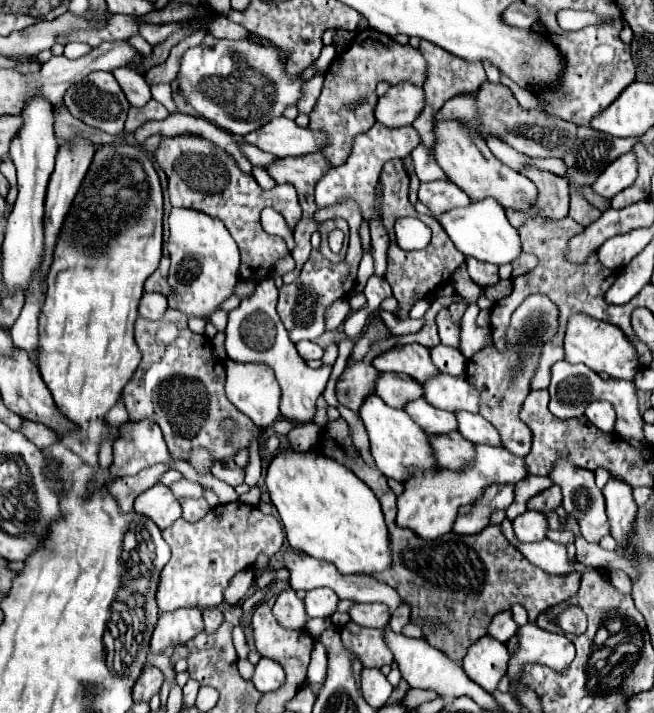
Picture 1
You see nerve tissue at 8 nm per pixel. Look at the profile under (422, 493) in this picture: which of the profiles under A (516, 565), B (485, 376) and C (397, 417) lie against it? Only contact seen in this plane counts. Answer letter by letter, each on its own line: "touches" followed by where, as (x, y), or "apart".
A: touches (411, 529)
B: touches (512, 452)
C: touches (420, 472)

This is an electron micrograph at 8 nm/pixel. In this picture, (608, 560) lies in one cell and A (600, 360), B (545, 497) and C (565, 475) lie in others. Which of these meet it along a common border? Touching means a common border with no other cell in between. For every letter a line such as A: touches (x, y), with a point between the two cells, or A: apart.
A: apart
B: apart
C: touches (588, 540)

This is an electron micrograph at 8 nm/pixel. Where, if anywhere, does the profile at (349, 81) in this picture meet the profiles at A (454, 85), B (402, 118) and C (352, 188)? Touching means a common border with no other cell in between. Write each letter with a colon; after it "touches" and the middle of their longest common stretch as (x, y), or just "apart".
A: touches (426, 65)
B: touches (408, 80)
C: touches (352, 144)

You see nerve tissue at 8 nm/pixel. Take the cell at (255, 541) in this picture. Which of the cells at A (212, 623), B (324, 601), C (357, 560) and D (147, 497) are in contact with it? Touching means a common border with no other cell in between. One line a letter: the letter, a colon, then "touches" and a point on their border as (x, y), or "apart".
A: touches (209, 608)
B: apart
C: touches (282, 529)
D: touches (171, 523)

